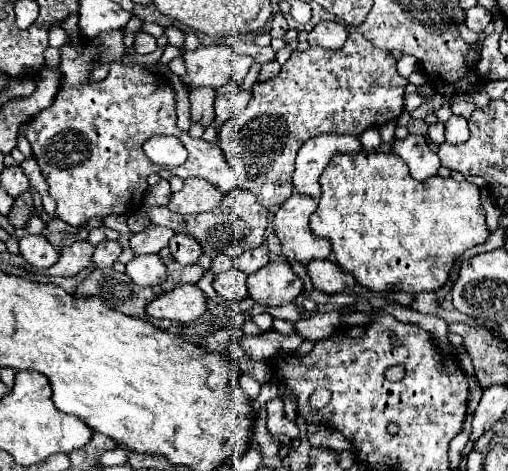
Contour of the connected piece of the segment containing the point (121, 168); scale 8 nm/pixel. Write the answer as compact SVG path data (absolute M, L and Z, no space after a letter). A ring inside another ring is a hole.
M109 31L109 35L97 35L97 39L89 39L89 43L81 43L83 51L77 51L73 45L71 35L67 35L67 43L59 49L61 51L61 87L53 99L53 103L39 111L29 123L19 125L19 135L27 137L31 143L33 155L41 167L43 177L49 185L49 195L57 201L57 217L71 227L81 227L93 217L107 217L113 213L131 213L141 207L141 201L147 191L147 177L151 173L159 173L161 167L145 159L141 149L143 141L153 135L175 135L187 147L189 157L187 163L181 167L173 167L173 175L181 179L189 177L203 177L223 193L229 193L237 187L237 179L233 169L229 167L221 147L217 143L209 143L205 139L193 139L187 131L177 127L177 111L175 111L175 93L171 85L145 69L143 65L125 65L125 35L123 31ZM99 65L109 65L109 75L103 81L91 81L91 71Z

